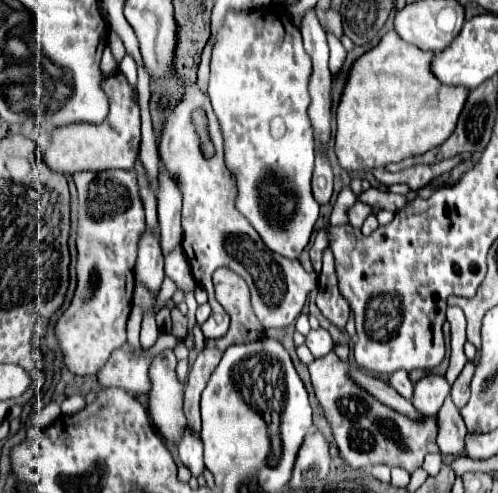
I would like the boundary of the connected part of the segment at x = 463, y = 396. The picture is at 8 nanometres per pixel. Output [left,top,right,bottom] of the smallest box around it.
[452,363,474,409]

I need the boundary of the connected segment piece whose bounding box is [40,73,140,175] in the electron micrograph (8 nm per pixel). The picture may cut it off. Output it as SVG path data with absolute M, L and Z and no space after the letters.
M122 73L106 77L102 89L110 99L110 113L100 125L92 123L72 123L52 131L52 141L48 149L40 153L44 165L52 171L74 175L78 171L106 171L106 169L132 169L138 159L140 147L140 109L134 93Z

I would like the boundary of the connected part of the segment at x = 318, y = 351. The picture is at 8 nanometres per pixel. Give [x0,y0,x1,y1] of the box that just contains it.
[306,329,334,359]

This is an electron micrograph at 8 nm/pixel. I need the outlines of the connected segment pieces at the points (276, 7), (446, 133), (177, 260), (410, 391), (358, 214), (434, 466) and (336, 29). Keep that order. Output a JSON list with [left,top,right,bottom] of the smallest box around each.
[[208,3,320,259],[334,31,468,173],[166,245,196,293],[388,371,414,399],[346,201,372,229],[422,453,442,475],[316,9,342,37]]

